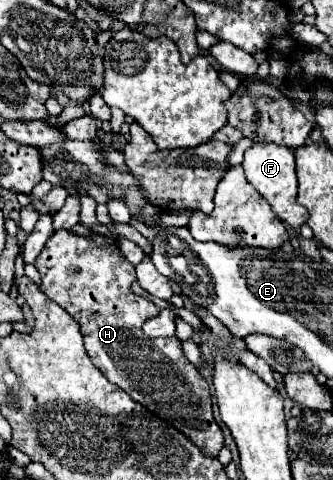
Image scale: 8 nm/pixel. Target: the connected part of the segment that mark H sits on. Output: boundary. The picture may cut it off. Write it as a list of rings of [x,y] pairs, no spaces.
[[[58,229],[46,241],[34,267],[40,271],[46,297],[80,323],[84,347],[106,379],[196,441],[204,455],[216,457],[224,445],[224,437],[212,417],[210,387],[186,359],[182,343],[176,337],[152,339],[142,333],[142,323],[156,317],[160,309],[150,299],[132,293],[130,285],[136,279],[134,265],[126,261],[116,241],[108,237],[108,245],[100,247],[92,239]]]

